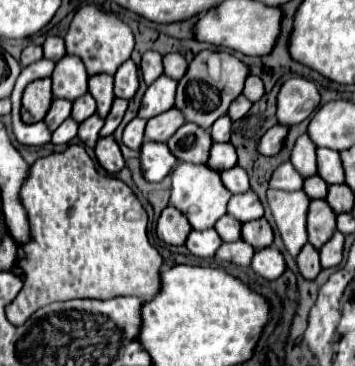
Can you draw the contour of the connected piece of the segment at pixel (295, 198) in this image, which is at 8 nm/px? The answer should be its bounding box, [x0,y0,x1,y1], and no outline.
[267,190,311,256]

